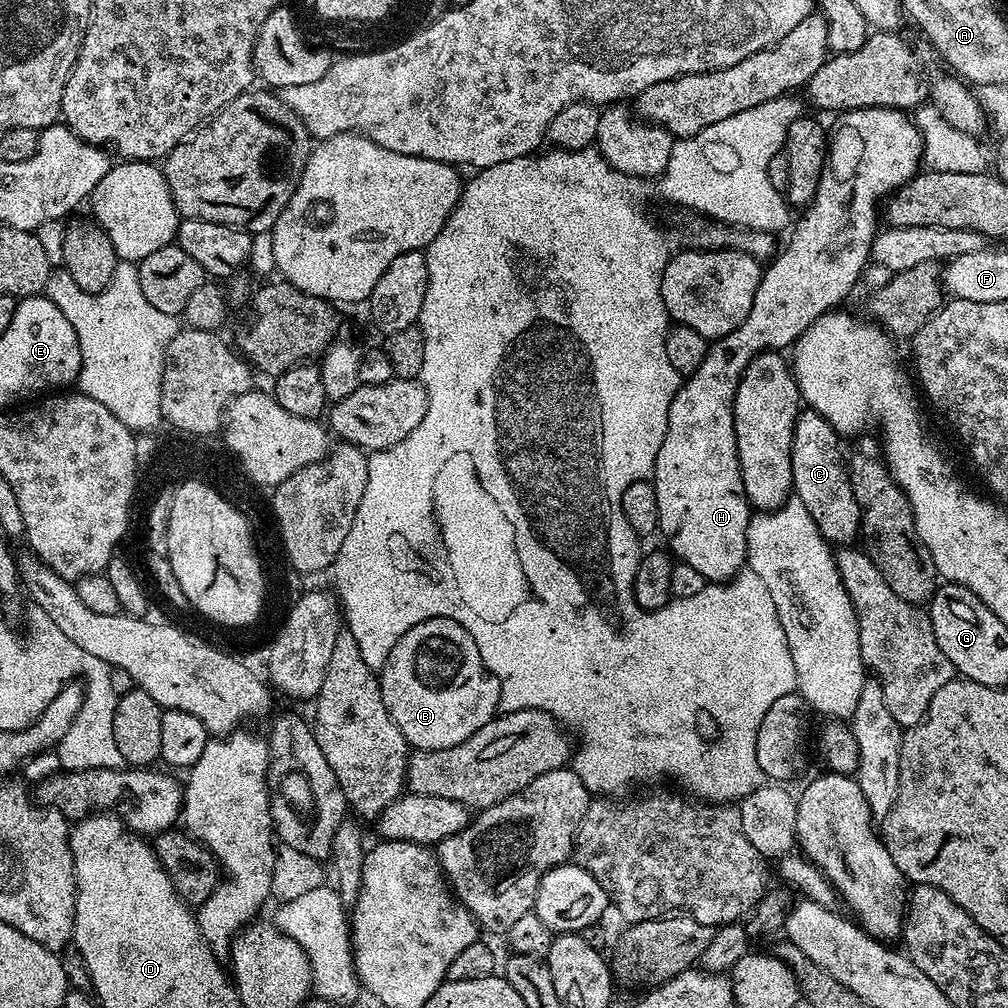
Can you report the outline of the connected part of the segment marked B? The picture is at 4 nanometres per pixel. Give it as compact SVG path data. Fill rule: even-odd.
M430 618L426 622L406 630L406 634L398 636L396 645L388 651L386 662L383 668L379 669L378 675L382 690L382 702L386 702L386 710L390 714L390 718L394 718L394 722L398 726L398 730L402 730L406 742L413 749L422 752L446 750L450 746L458 746L458 742L466 742L466 738L470 738L470 734L474 734L474 730L482 730L482 726L486 726L486 722L493 720L500 712L500 683L498 678L482 662L482 654L478 654L478 646L474 646L474 638L470 638L470 634L466 634L466 630L462 630L462 626L458 626L458 622L454 622L450 618Z

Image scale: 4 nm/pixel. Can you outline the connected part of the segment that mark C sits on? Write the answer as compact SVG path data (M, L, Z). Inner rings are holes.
M801 411L794 426L794 442L790 450L792 491L810 510L810 518L814 518L818 530L832 546L851 545L860 534L861 510L850 486L845 457L840 457L840 443L840 433L832 429L822 414Z

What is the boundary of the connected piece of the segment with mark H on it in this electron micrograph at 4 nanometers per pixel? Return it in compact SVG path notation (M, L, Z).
M859 108L843 113L837 120L840 121L836 129L830 132L828 156L824 160L818 190L811 204L801 211L804 213L796 229L795 224L791 229L793 232L788 245L785 248L783 245L761 271L750 314L746 314L743 324L730 330L730 334L715 337L709 343L706 358L702 358L692 375L681 383L680 389L674 394L674 402L670 402L666 438L662 442L662 450L658 450L650 477L658 494L658 532L664 535L668 543L667 551L679 563L694 566L705 582L732 579L745 567L748 558L746 530L754 512L744 493L732 417L738 382L746 366L750 366L759 352L791 349L818 317L833 311L839 305L836 303L846 299L852 287L861 283L864 270L870 263L872 243L876 240L876 216L878 220L882 198L891 196L922 168L924 137L907 111L898 108Z

